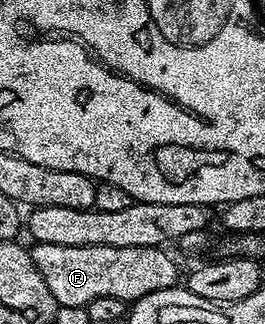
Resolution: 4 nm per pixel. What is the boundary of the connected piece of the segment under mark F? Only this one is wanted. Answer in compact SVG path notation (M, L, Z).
M54 242L45 244L33 243L30 248L34 258L34 266L38 266L38 274L50 286L50 294L54 294L59 306L78 306L83 308L94 298L118 298L125 302L135 302L146 294L154 294L158 290L177 287L180 272L172 261L171 251L150 246L54 246Z

